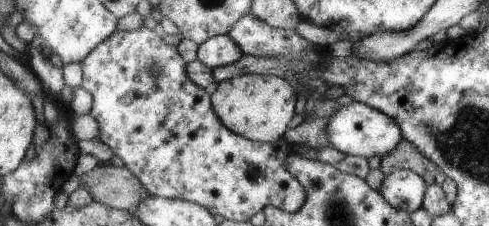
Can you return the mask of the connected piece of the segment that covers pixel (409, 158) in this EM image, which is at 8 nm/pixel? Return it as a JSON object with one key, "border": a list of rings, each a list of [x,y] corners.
{"border":[[[404,139],[392,154],[381,159],[380,170],[385,177],[397,170],[411,170],[419,175],[425,175],[427,171],[436,175],[442,171],[433,160],[423,155],[419,148],[407,139]]]}

